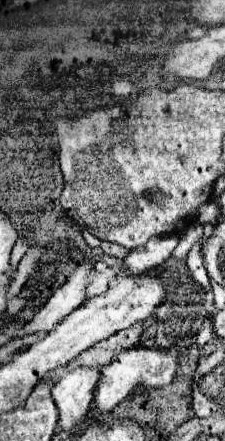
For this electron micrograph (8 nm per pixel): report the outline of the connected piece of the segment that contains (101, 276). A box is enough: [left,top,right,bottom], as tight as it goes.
[82,268,118,305]

